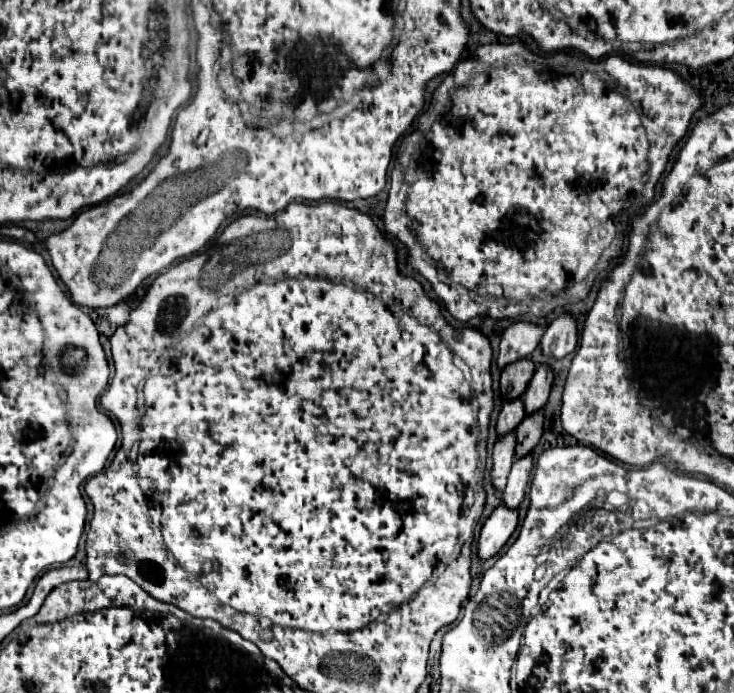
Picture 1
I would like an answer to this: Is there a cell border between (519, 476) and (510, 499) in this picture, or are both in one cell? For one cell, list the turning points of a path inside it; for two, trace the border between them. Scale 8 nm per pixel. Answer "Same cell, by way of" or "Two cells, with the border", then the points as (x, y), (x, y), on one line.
Same cell, by way of (512, 488)

